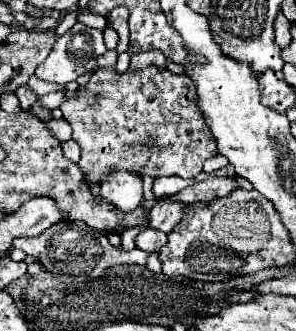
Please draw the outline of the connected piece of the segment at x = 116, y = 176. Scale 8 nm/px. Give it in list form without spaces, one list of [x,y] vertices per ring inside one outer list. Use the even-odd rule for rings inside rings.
[[[111,171],[99,181],[101,195],[123,211],[133,211],[143,199],[143,185],[137,173],[129,171]]]

